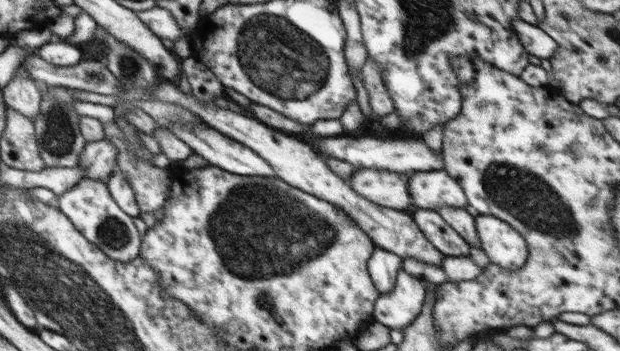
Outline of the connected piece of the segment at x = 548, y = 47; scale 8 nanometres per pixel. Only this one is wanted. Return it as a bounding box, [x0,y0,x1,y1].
[513,19,559,60]

